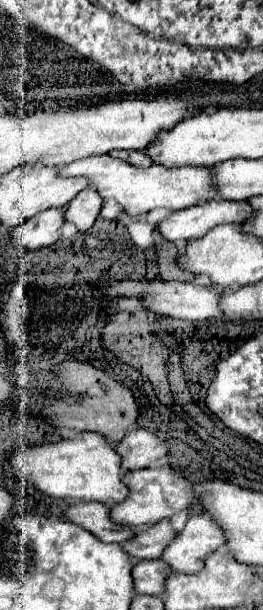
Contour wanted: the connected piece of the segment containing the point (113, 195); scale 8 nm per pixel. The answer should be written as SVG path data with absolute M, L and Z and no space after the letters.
M94 155L86 159L76 159L68 165L64 165L58 171L60 177L86 177L90 187L98 191L102 199L114 199L118 201L128 215L142 215L152 209L168 209L168 211L180 211L186 207L196 205L200 199L214 199L216 189L212 187L212 177L208 167L174 167L166 169L162 165L150 165L146 169L132 167L130 163L124 163L120 159L112 159L110 155Z

